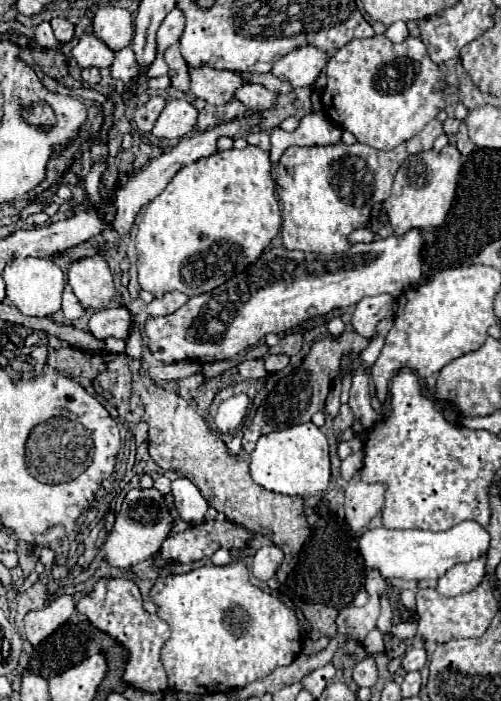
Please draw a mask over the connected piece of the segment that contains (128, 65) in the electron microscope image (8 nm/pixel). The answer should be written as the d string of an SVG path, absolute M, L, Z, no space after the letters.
M129 46L123 48L123 50L115 56L115 60L113 60L113 64L111 64L111 78L113 78L113 80L123 80L125 84L131 82L139 72L141 72L141 68L137 66L135 54L133 54L133 50L131 50Z

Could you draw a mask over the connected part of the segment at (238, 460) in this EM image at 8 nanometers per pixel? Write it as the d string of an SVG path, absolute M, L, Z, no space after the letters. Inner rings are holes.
M73 346L59 350L50 349L47 358L48 366L69 374L71 378L82 376L97 380L99 394L107 402L111 402L117 408L119 416L127 422L133 422L133 414L141 414L141 420L149 424L149 454L155 464L163 470L173 470L179 476L187 476L201 490L209 506L213 506L217 512L223 512L231 522L245 526L249 532L269 538L277 548L281 548L285 558L277 570L277 578L281 584L285 584L287 576L297 564L303 542L309 536L309 526L303 516L303 498L275 494L255 484L251 480L249 464L245 462L245 458L233 456L225 442L209 430L205 420L187 404L185 398L159 388L149 376L141 376L139 360L121 356L115 358L109 366L107 364L107 352L103 352L103 356L89 354ZM101 372L103 374L99 374Z

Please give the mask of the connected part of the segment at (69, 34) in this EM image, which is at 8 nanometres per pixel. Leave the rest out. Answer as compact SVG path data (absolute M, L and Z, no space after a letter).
M53 18L51 20L51 26L53 26L53 32L55 32L55 38L59 42L69 42L73 38L73 32L75 32L75 26L71 22L67 22L65 18Z

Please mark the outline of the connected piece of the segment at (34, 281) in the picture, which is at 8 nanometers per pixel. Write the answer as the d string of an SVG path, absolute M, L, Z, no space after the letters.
M15 258L3 270L3 280L7 286L7 298L21 314L51 318L61 308L65 274L51 258Z

